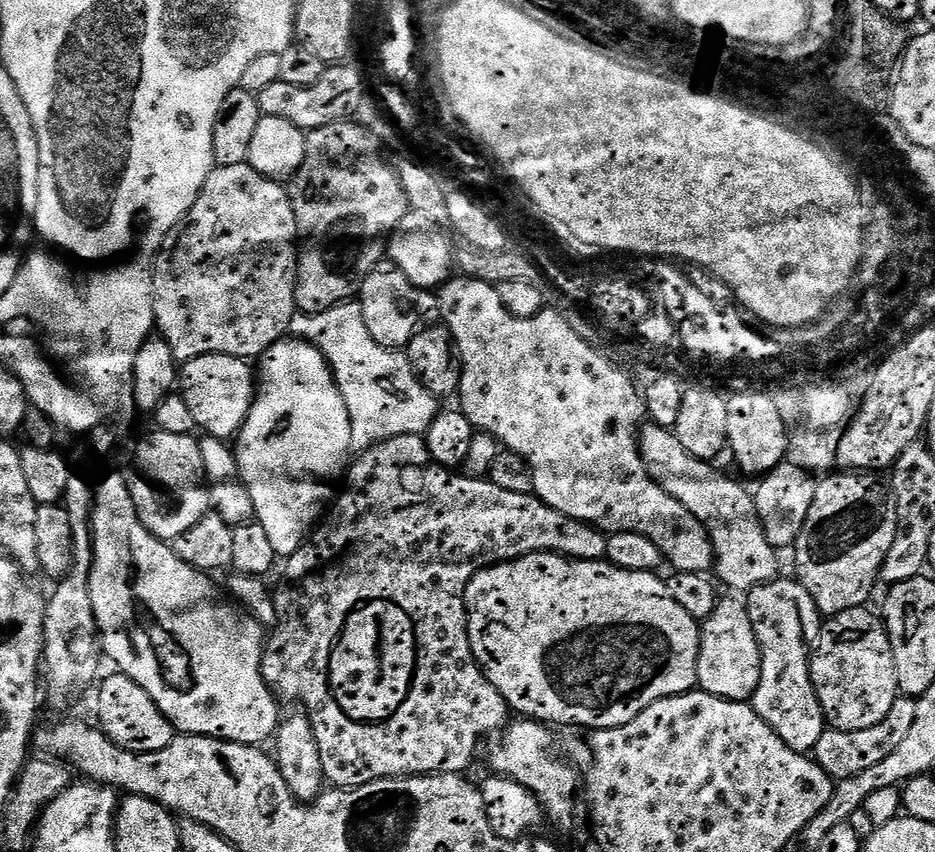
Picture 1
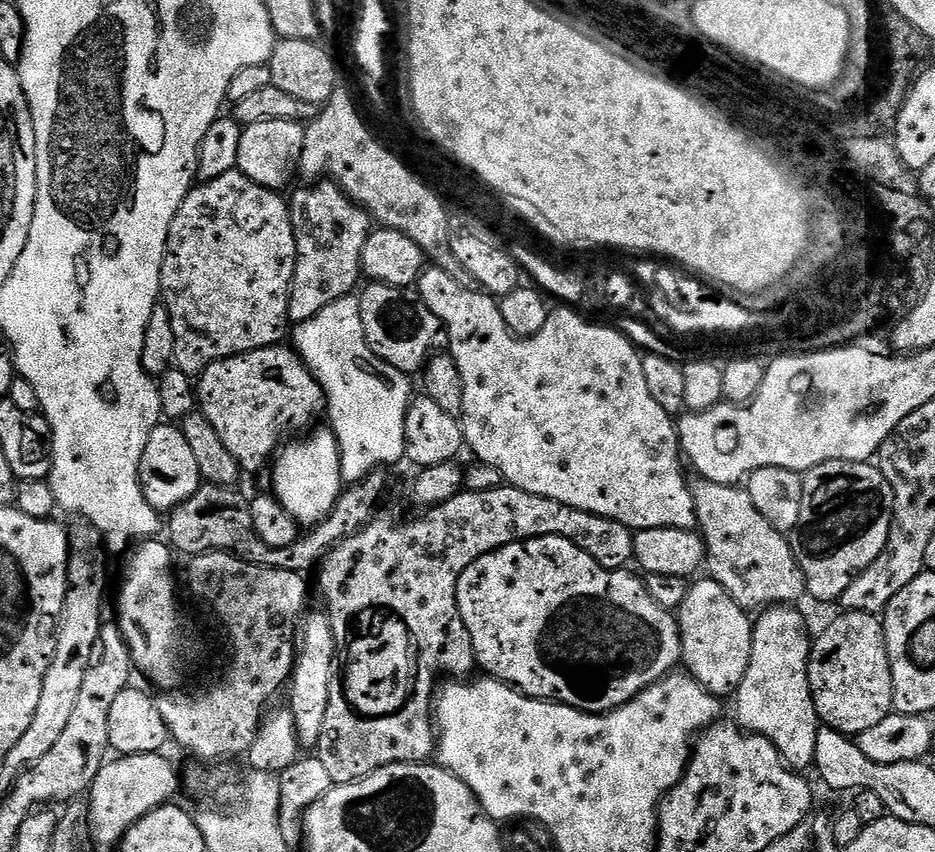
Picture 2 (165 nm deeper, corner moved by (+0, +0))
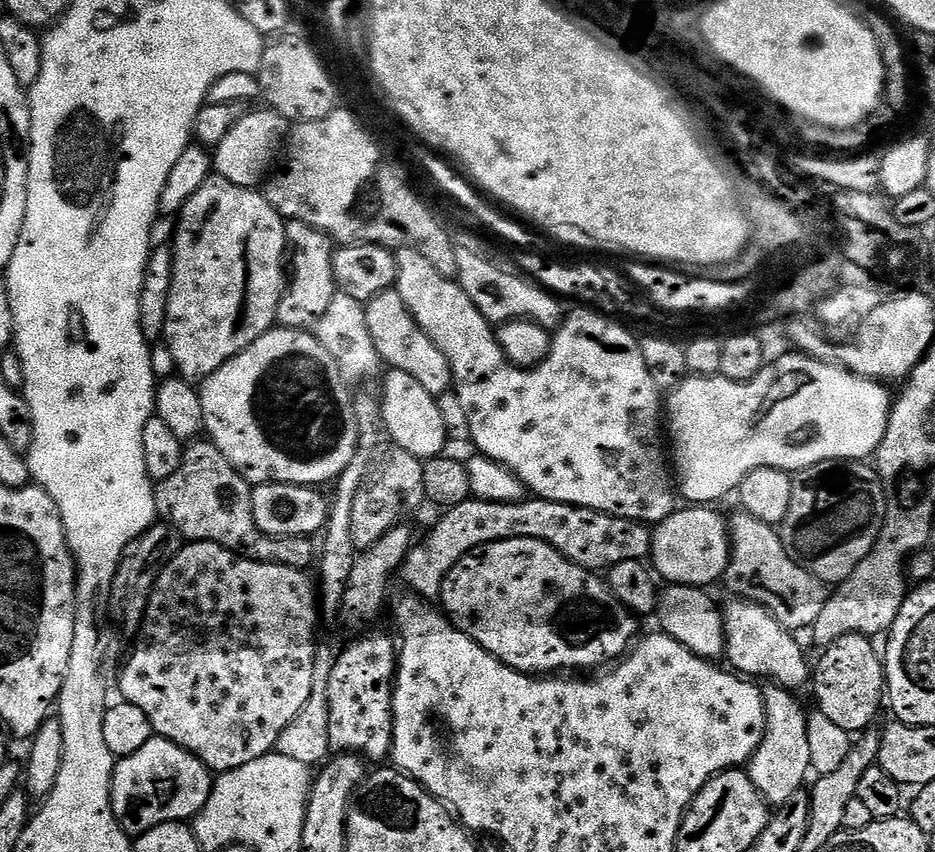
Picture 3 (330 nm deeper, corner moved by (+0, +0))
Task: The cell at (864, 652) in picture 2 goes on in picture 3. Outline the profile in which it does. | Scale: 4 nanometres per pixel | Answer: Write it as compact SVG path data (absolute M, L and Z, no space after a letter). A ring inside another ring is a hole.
M846 634L838 638L833 644L827 645L820 656L820 661L815 661L814 671L810 676L810 688L816 691L815 707L834 726L838 726L843 732L849 734L860 734L873 727L872 719L880 712L880 704L886 700L886 685L884 682L884 662L878 648L875 648L873 641L867 636L858 634Z

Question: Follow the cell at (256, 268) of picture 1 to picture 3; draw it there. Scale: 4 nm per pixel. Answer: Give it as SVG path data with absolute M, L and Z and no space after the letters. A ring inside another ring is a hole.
M213 174L198 186L198 194L186 202L176 222L176 237L170 241L174 274L163 339L170 354L174 354L177 373L189 382L202 382L277 323L278 306L286 287L286 221L270 206L263 191L243 188Z

